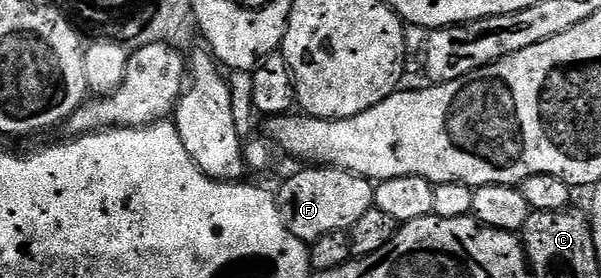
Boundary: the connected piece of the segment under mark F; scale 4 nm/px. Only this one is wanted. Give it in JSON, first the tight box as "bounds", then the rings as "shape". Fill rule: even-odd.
{"bounds":[276,167,374,243],"shape":[[[301,167],[298,173],[293,173],[281,185],[281,190],[276,190],[279,215],[283,215],[283,223],[291,235],[295,235],[301,241],[312,243],[318,241],[323,235],[343,233],[349,230],[367,210],[374,208],[373,190],[374,182],[368,177],[361,177],[358,173],[352,173],[346,169],[334,169],[332,167]]]}

